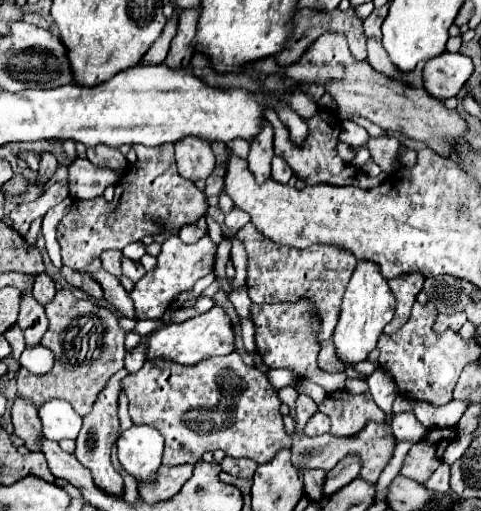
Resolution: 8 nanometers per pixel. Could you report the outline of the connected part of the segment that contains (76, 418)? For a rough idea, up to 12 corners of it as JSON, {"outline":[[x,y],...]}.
{"outline":[[60,399],[38,411],[44,437],[76,439],[82,417]]}

